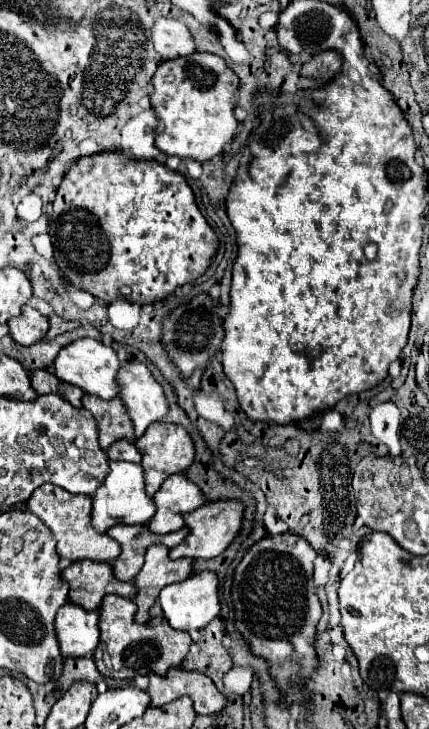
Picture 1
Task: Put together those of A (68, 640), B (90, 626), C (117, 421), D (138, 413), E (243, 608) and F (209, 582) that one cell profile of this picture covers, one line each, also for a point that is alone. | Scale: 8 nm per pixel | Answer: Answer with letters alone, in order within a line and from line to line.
A B
C
D
E
F

